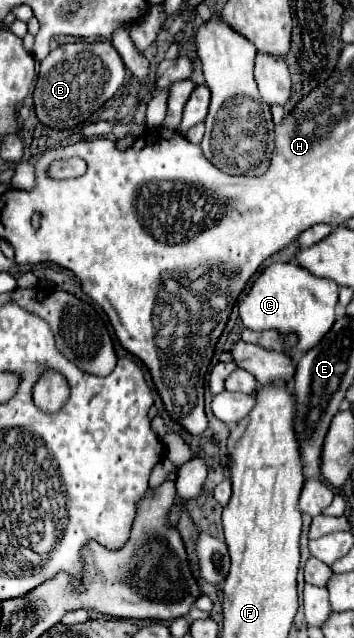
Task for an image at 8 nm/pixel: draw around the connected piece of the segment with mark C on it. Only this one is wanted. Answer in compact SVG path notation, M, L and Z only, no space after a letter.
M276 262L268 266L240 304L240 318L250 330L276 330L278 334L294 334L296 350L308 352L330 332L336 322L338 284L318 278L296 262Z

